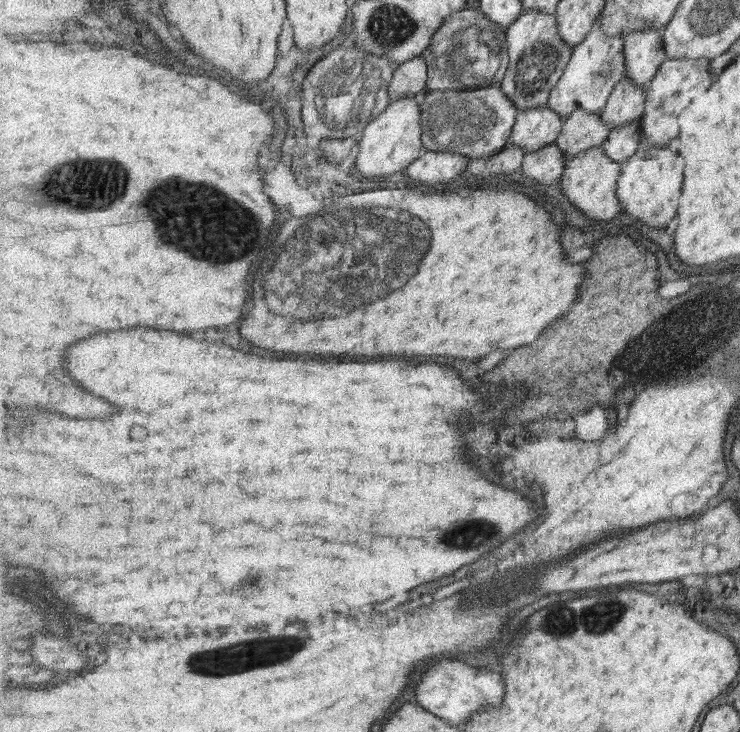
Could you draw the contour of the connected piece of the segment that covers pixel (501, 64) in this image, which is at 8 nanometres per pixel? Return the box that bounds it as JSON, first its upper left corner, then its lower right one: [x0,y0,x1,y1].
[422,8,510,92]

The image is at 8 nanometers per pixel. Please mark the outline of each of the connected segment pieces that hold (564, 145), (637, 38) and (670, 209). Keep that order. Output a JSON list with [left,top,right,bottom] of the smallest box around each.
[[555,109,613,161],[624,28,669,86],[617,147,685,228]]

